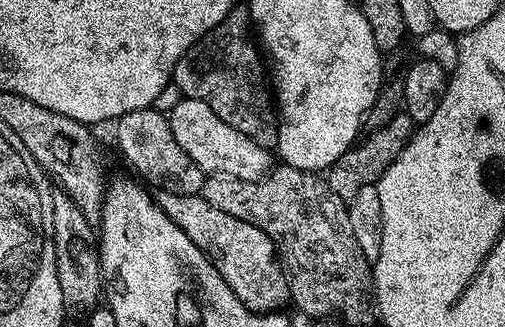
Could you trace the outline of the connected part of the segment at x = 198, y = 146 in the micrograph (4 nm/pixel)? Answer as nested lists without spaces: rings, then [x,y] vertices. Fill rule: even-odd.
[[[181,97],[166,117],[178,148],[182,148],[186,156],[190,156],[198,169],[208,174],[228,174],[238,180],[256,182],[269,173],[273,165],[272,158],[268,155],[271,153],[265,147],[250,140],[250,136],[238,132],[238,128],[230,128],[230,124],[226,124],[226,120],[222,120],[218,112],[214,112],[214,108],[210,108],[210,104],[202,100]]]

